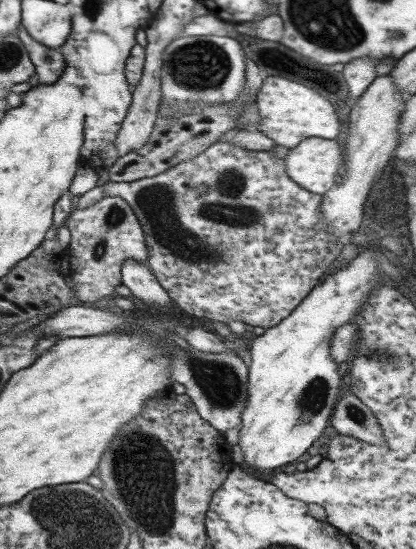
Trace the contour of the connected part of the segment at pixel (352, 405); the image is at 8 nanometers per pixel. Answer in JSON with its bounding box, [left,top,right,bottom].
[332,391,383,444]

